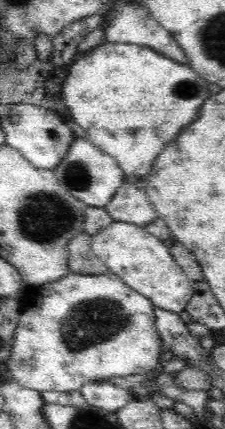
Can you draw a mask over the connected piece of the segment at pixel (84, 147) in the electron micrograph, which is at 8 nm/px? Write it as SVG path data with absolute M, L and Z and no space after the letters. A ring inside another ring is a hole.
M75 137L67 154L52 168L61 188L66 189L74 198L92 207L105 207L125 183L124 170L119 163L101 152L95 144L81 137Z

